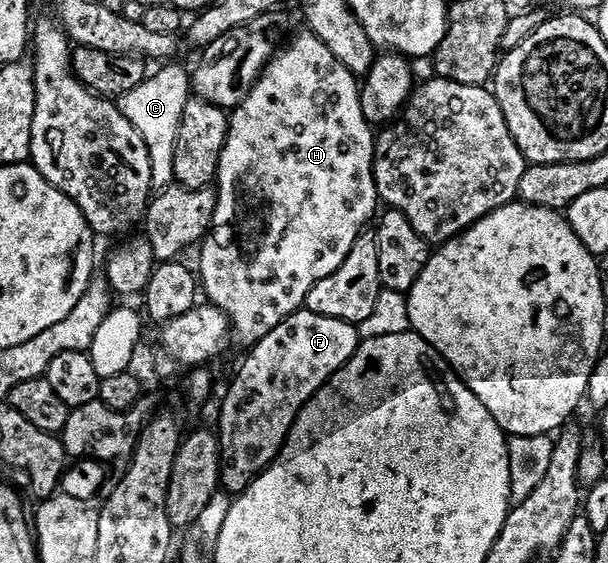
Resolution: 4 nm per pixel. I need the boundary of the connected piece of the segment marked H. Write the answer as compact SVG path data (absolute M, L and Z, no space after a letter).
M312 33L298 34L291 40L290 46L285 46L283 45L262 67L248 96L244 96L241 104L229 111L230 123L224 140L224 148L220 152L216 175L216 208L212 212L212 224L206 232L206 237L200 243L202 251L198 254L198 266L196 265L196 274L200 279L200 290L205 301L225 312L226 319L230 321L233 337L246 342L245 344L259 342L268 331L276 328L276 324L280 324L305 303L308 292L312 284L316 284L316 280L324 280L324 276L340 268L344 256L348 256L354 241L367 229L366 221L370 217L370 221L375 217L380 206L374 179L376 134L375 131L370 131L370 126L366 123L367 111L360 97L359 79L332 54L328 44L324 44L324 40L320 40Z

